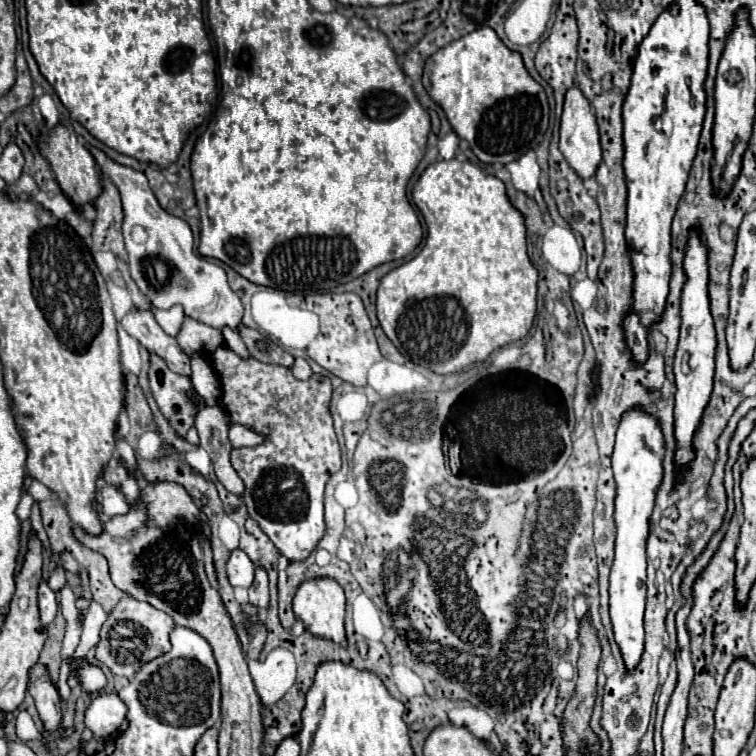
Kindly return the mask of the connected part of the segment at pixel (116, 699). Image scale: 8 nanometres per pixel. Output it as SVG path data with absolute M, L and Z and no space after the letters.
M98 692L98 694L92 698L92 702L90 702L90 706L86 708L86 712L84 712L84 724L86 724L86 728L92 730L94 738L110 736L110 734L114 734L114 732L120 728L120 724L126 720L126 712L128 712L128 708L126 708L126 704L120 700L120 696L118 696L116 692Z

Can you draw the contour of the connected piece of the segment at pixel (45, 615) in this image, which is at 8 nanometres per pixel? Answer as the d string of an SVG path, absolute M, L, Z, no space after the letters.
M40 582L40 586L38 586L38 606L40 606L42 624L48 626L56 616L58 604L56 604L56 594L50 590L50 586L46 582Z

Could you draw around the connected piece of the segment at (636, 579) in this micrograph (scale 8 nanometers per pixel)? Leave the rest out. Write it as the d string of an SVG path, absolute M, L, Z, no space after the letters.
M642 410L622 414L616 432L616 446L612 454L612 468L616 478L616 558L610 572L610 618L620 646L626 670L640 664L644 652L644 604L646 604L646 536L648 518L654 508L654 494L662 480L664 440L654 416Z

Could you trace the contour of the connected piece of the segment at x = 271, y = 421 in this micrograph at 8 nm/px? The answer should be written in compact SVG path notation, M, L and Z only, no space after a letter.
M218 346L210 354L210 360L222 388L220 404L224 406L230 422L242 424L264 436L264 442L254 448L232 450L232 468L244 482L242 498L248 514L288 560L304 560L324 536L324 486L328 476L340 470L340 446L328 410L332 384L322 374L312 374L308 380L298 380L286 366L264 364L254 358L240 358L226 346Z

